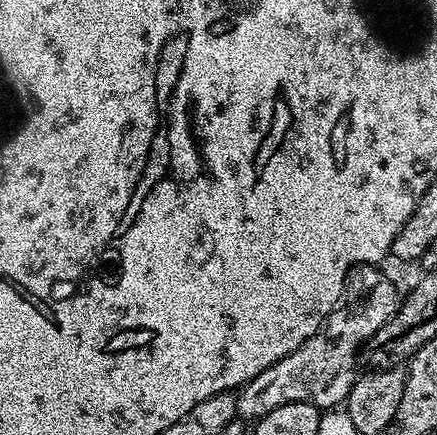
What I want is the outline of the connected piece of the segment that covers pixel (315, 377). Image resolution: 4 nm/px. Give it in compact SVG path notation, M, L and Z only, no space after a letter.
M381 281L369 294L365 297L365 302L358 307L354 313L349 313L337 325L337 337L325 337L324 332L319 332L311 339L307 339L307 343L303 343L295 351L291 351L291 355L287 355L283 359L279 359L279 363L275 363L271 367L267 367L267 371L263 371L259 375L255 375L255 379L251 379L240 392L237 393L237 416L241 419L250 417L256 419L267 415L267 411L275 411L275 407L279 407L283 403L311 403L315 408L322 411L332 410L334 407L340 406L348 397L349 392L353 389L353 383L359 376L359 368L357 369L357 352L361 349L361 344L372 342L373 336L379 331L379 327L383 327L397 313L399 304L399 293L397 297L397 289L389 281Z

